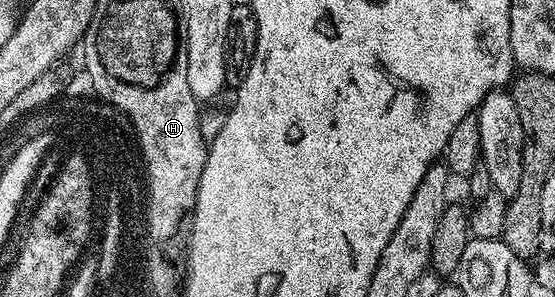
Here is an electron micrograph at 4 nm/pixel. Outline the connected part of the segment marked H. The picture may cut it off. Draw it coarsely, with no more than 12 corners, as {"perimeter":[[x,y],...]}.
{"perimeter":[[188,57],[156,93],[80,59],[93,94],[130,119],[156,173],[154,234],[174,243],[194,210],[208,142]]}

